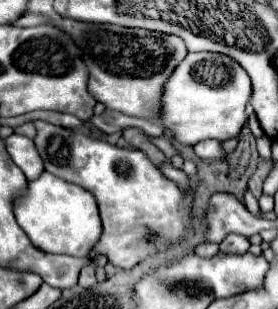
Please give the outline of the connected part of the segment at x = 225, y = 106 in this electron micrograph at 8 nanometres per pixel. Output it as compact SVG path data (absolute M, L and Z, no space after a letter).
M193 52L177 64L173 76L165 82L159 124L183 146L193 146L201 140L213 138L222 143L227 138L239 136L247 120L245 104L249 96L251 80L233 58L213 52Z

